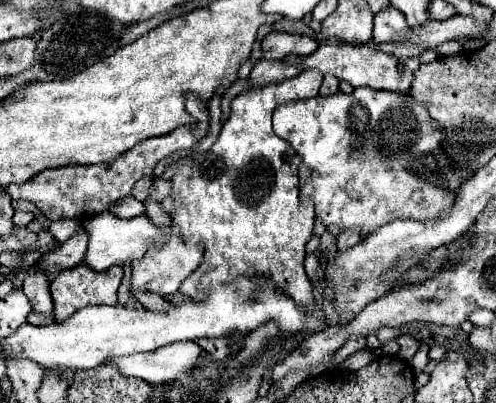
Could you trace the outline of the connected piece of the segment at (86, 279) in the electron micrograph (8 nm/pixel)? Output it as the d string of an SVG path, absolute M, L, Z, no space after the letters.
M85 263L73 269L61 271L53 283L51 283L51 297L55 303L55 321L61 323L67 317L71 317L75 311L87 305L115 305L117 303L117 289L123 279L123 269L121 267L109 267L107 271L91 271Z

